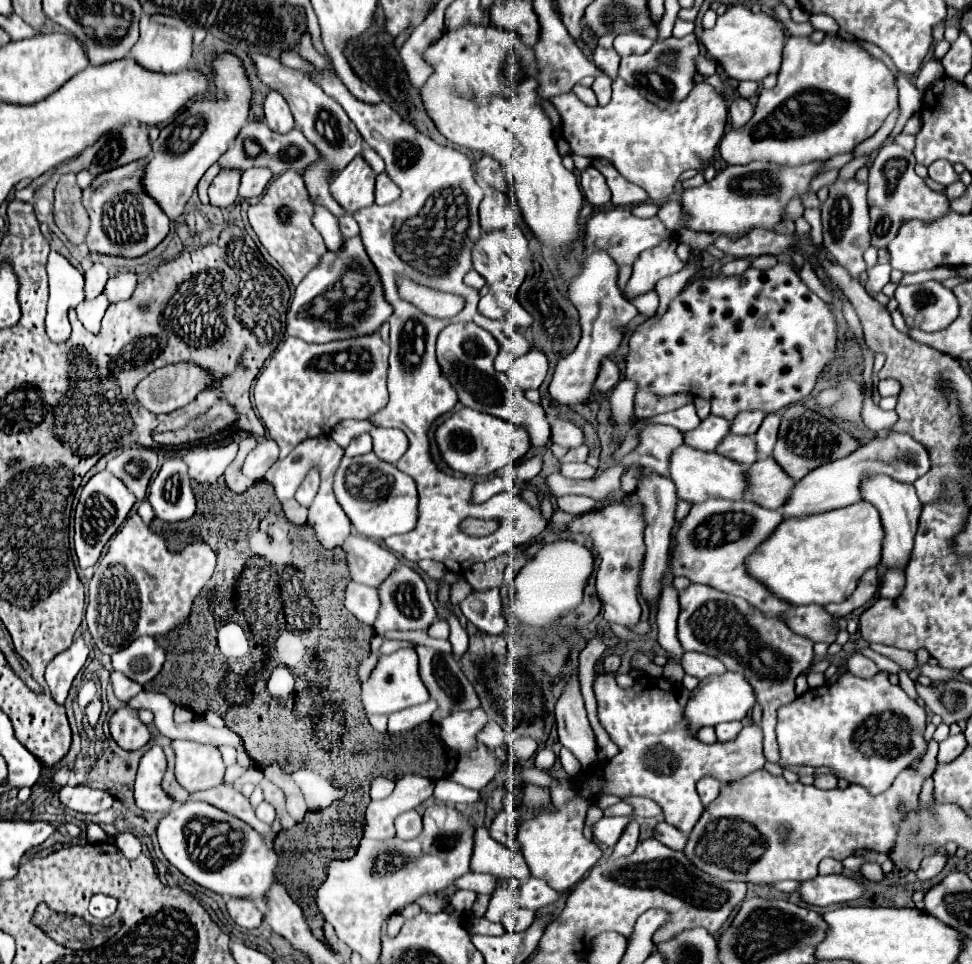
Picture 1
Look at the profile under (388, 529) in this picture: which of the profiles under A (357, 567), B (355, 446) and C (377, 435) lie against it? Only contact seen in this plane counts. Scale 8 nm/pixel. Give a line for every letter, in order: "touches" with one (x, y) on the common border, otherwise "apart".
A: touches (368, 537)
B: touches (358, 455)
C: touches (382, 459)

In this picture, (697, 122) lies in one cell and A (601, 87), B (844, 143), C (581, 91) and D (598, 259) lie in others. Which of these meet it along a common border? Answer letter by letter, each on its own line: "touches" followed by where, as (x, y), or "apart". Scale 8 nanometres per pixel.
A: touches (610, 96)
B: touches (719, 142)
C: touches (581, 100)
D: apart

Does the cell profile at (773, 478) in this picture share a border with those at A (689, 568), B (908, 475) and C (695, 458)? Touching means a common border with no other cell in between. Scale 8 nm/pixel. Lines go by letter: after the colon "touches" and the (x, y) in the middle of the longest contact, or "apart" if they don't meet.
A: touches (760, 505)
B: touches (789, 496)
C: touches (748, 482)

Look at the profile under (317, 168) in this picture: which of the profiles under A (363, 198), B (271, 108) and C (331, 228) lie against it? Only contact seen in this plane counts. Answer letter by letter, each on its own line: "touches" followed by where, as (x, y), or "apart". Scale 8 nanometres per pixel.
A: touches (334, 179)
B: touches (287, 105)
C: touches (326, 208)

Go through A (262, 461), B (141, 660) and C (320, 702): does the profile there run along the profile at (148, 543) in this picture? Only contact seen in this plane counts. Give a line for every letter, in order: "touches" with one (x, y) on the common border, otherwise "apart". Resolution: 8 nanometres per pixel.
A: apart
B: touches (133, 641)
C: touches (201, 590)

